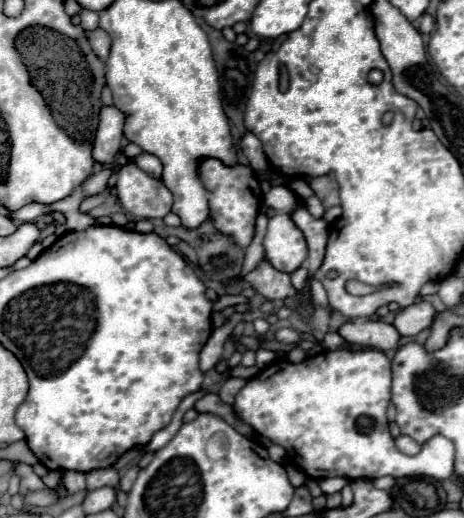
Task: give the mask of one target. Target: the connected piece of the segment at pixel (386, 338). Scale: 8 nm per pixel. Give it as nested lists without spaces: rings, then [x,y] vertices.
[[[365,319],[365,321],[349,321],[339,329],[339,335],[349,343],[373,347],[379,351],[397,349],[401,335],[399,331],[381,319]]]

